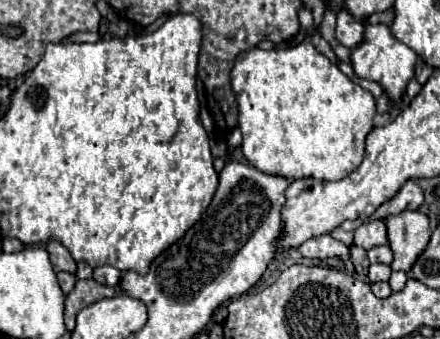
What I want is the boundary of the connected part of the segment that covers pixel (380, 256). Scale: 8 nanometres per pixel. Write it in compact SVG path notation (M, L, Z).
M375 246L369 250L369 260L371 262L381 262L381 264L391 264L393 262L393 252L389 246Z

